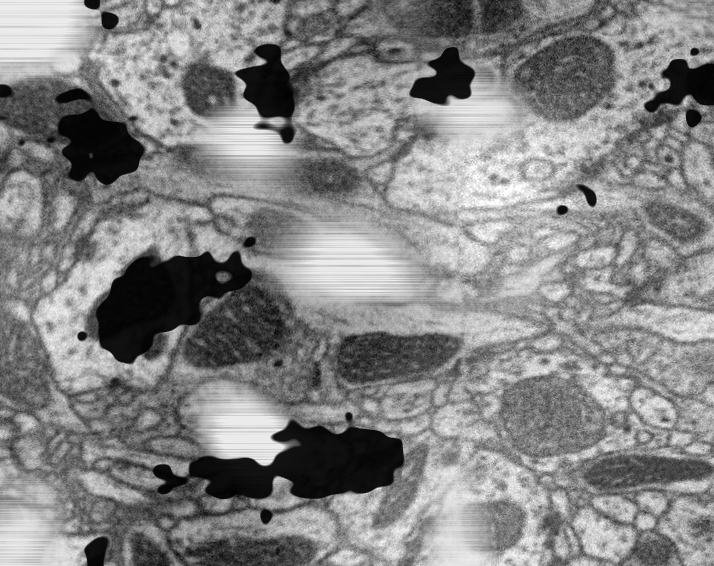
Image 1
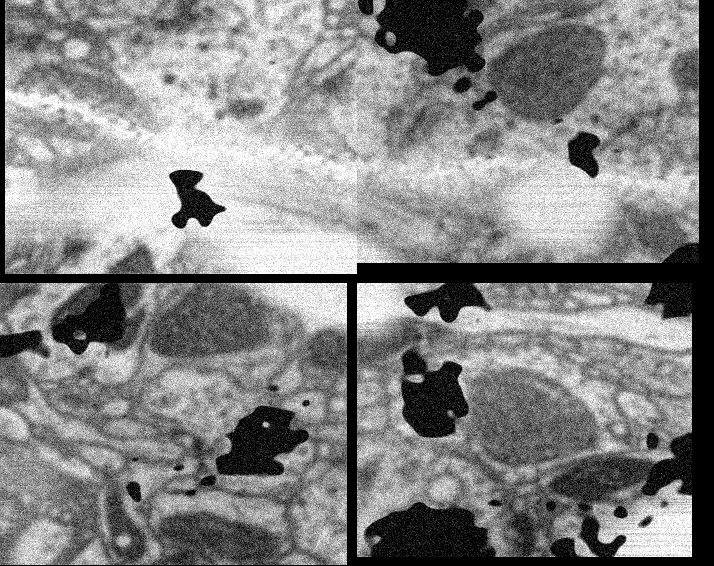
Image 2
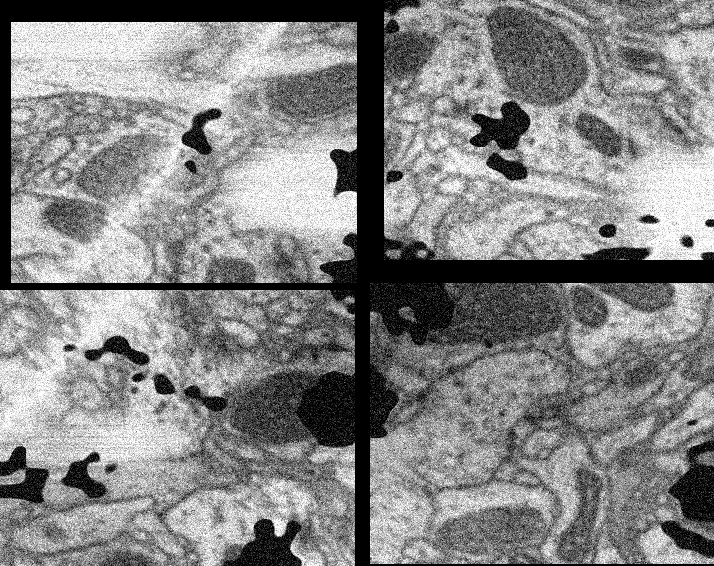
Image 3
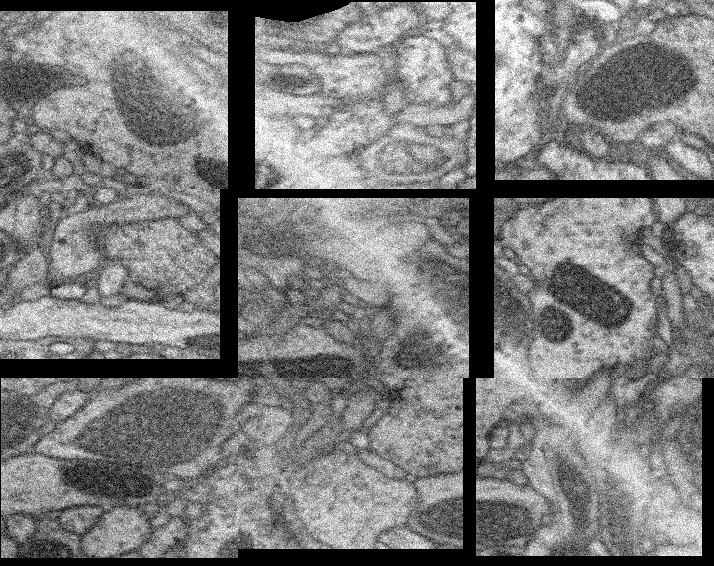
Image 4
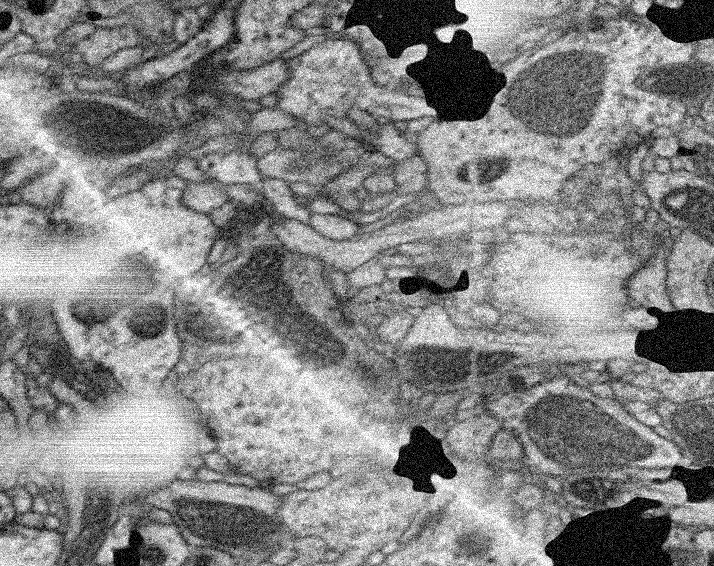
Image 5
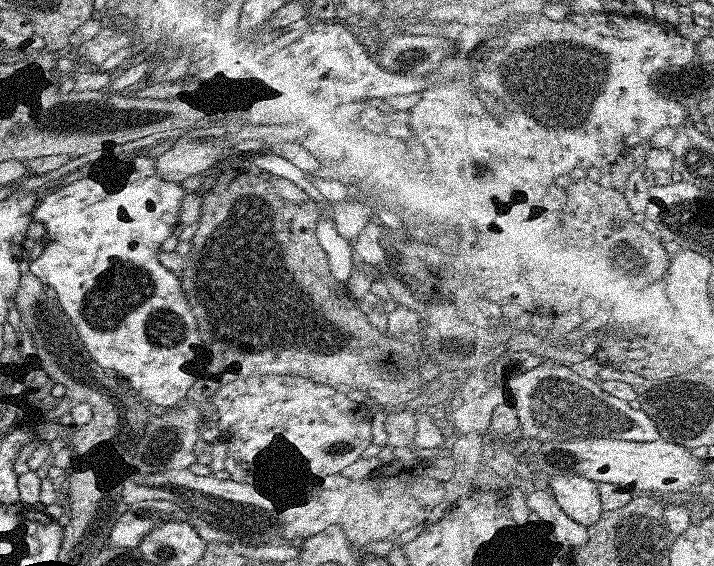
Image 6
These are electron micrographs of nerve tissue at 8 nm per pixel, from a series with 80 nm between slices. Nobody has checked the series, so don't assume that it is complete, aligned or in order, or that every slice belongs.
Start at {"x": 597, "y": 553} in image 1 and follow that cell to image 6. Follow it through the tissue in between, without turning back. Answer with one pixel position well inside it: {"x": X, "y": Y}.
{"x": 579, "y": 498}

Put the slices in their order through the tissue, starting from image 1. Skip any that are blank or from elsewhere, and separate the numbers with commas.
1, 2, 3, 4, 5, 6

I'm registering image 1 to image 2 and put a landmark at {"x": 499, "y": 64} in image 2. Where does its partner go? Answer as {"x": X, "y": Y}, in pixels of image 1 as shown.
{"x": 518, "y": 75}

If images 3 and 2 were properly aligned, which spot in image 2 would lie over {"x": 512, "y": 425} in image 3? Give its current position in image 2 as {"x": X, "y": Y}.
{"x": 196, "y": 435}

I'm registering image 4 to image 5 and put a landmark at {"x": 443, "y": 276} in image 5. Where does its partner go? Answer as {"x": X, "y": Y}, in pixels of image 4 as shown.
{"x": 279, "y": 288}

